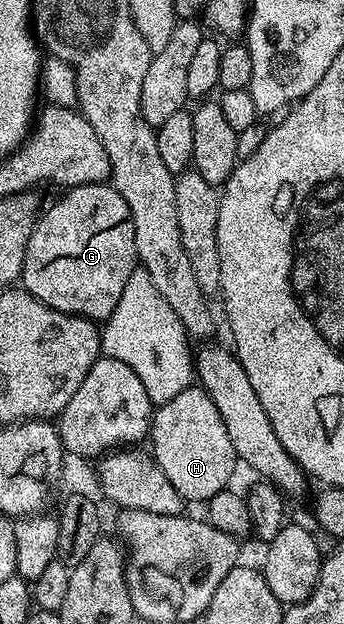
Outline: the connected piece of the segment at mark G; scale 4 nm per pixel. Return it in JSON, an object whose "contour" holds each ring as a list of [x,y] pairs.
{"contour":[[[108,183],[73,187],[61,195],[64,196],[48,212],[45,210],[37,218],[24,258],[22,286],[35,299],[62,313],[80,315],[93,321],[106,321],[122,298],[122,289],[126,289],[130,273],[138,267],[132,214],[116,188]]]}

